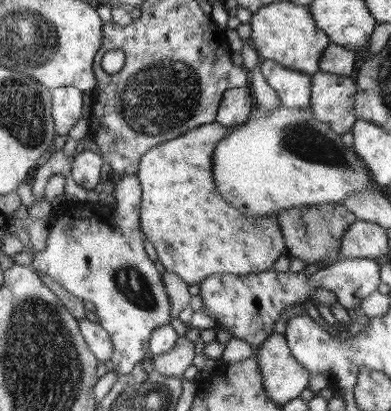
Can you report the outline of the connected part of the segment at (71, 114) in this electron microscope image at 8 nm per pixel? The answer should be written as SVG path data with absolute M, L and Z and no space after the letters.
M72 85L51 89L51 93L56 134L68 135L72 126L82 118L85 92Z

